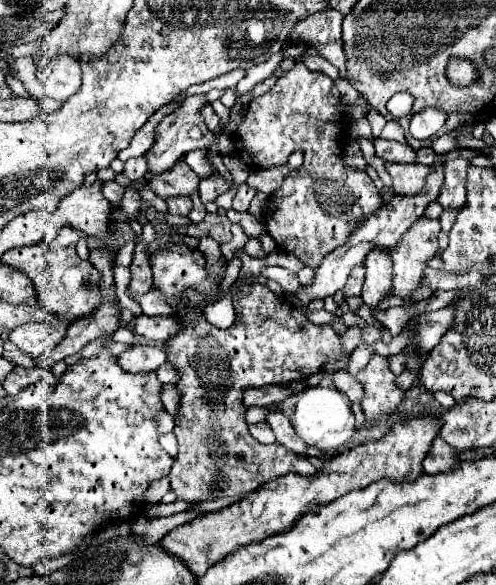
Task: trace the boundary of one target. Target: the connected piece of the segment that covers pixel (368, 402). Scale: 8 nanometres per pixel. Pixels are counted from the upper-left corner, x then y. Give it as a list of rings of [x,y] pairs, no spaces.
[[[379,354],[371,356],[369,364],[357,374],[357,382],[365,392],[361,408],[367,422],[383,420],[395,414],[403,402],[403,390],[395,386],[395,376],[389,370],[389,362]]]

